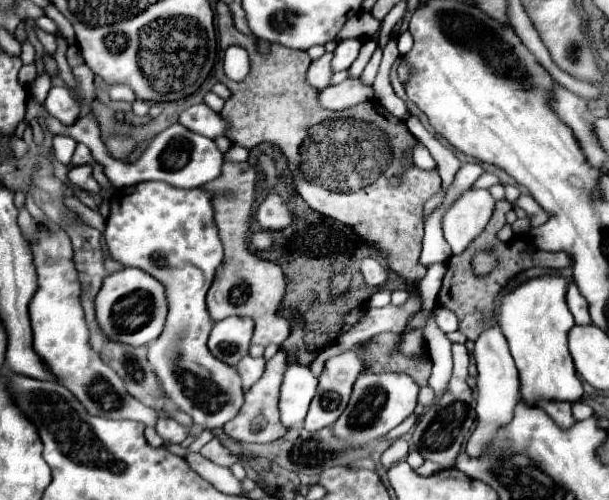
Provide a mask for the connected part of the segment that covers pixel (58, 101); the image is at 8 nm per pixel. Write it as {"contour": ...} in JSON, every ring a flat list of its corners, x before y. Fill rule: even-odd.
{"contour":[[53,87,47,95,45,111,57,117,63,125,73,125,79,119,81,107,67,87]]}

